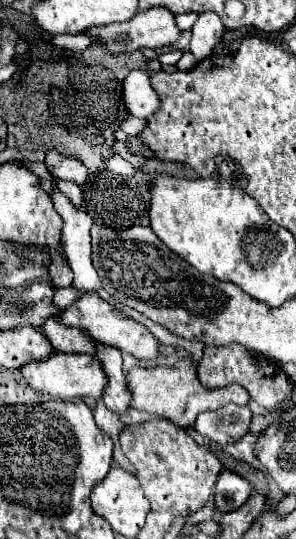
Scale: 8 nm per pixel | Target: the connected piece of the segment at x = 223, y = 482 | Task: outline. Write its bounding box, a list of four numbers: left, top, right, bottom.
[215,470,253,514]

